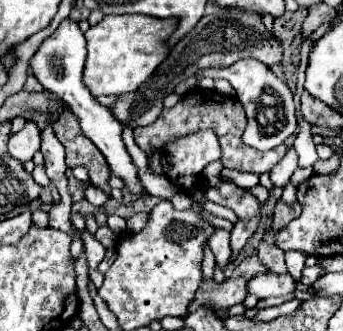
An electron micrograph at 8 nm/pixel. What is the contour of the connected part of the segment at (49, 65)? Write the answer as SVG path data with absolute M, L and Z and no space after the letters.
M63 20L59 24L59 28L39 46L39 50L35 52L35 56L31 58L31 70L35 74L35 78L43 84L43 88L47 88L49 92L55 92L55 96L59 96L71 110L73 114L79 118L81 122L81 130L83 134L101 150L101 154L105 156L109 168L113 174L121 176L127 184L127 188L133 194L141 194L143 186L137 180L137 168L131 162L131 156L125 150L125 144L121 140L121 124L115 120L115 116L111 116L111 110L101 106L97 102L97 98L91 94L91 90L83 84L83 68L85 68L85 36L79 30L75 20Z

